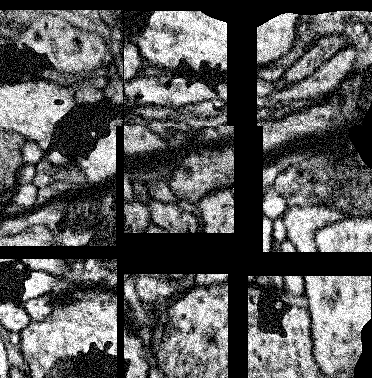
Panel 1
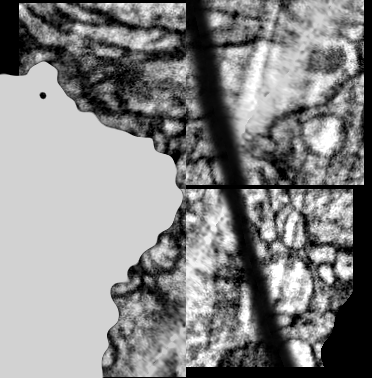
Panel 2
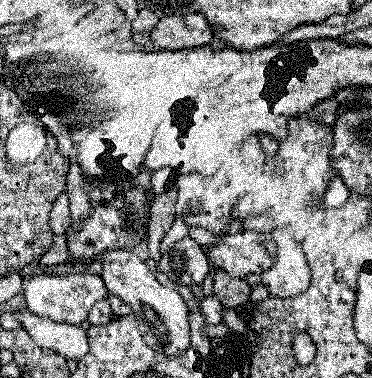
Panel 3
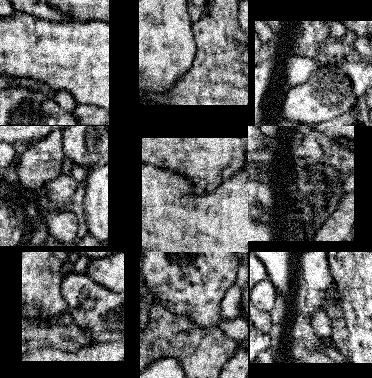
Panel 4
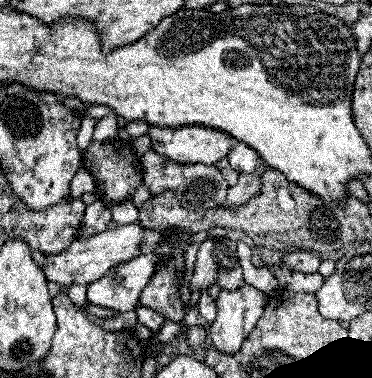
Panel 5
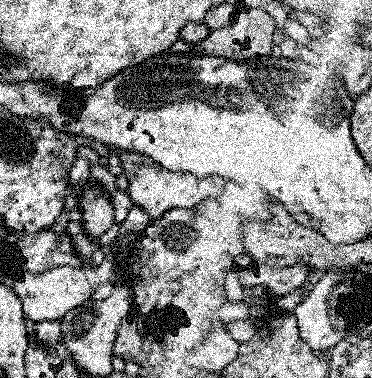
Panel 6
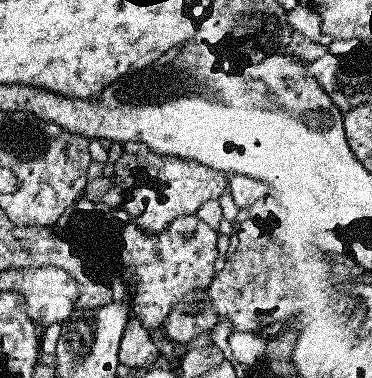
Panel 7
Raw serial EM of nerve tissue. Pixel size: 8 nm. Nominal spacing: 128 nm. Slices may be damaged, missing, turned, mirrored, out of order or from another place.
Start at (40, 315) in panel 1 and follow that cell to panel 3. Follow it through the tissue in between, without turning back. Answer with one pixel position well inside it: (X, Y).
(101, 314)

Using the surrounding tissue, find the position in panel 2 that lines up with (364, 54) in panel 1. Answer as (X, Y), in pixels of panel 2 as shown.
(23, 14)

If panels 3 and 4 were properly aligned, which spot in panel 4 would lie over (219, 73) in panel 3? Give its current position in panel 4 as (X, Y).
(228, 200)

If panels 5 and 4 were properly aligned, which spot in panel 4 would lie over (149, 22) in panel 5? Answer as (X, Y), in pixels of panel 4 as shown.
(206, 182)

